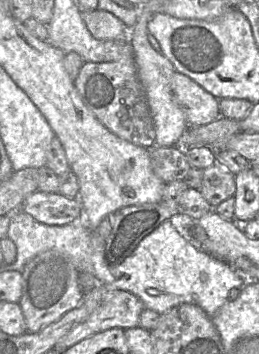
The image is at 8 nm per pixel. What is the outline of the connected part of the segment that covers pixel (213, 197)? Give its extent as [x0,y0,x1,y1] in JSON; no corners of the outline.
[199,163,235,209]

